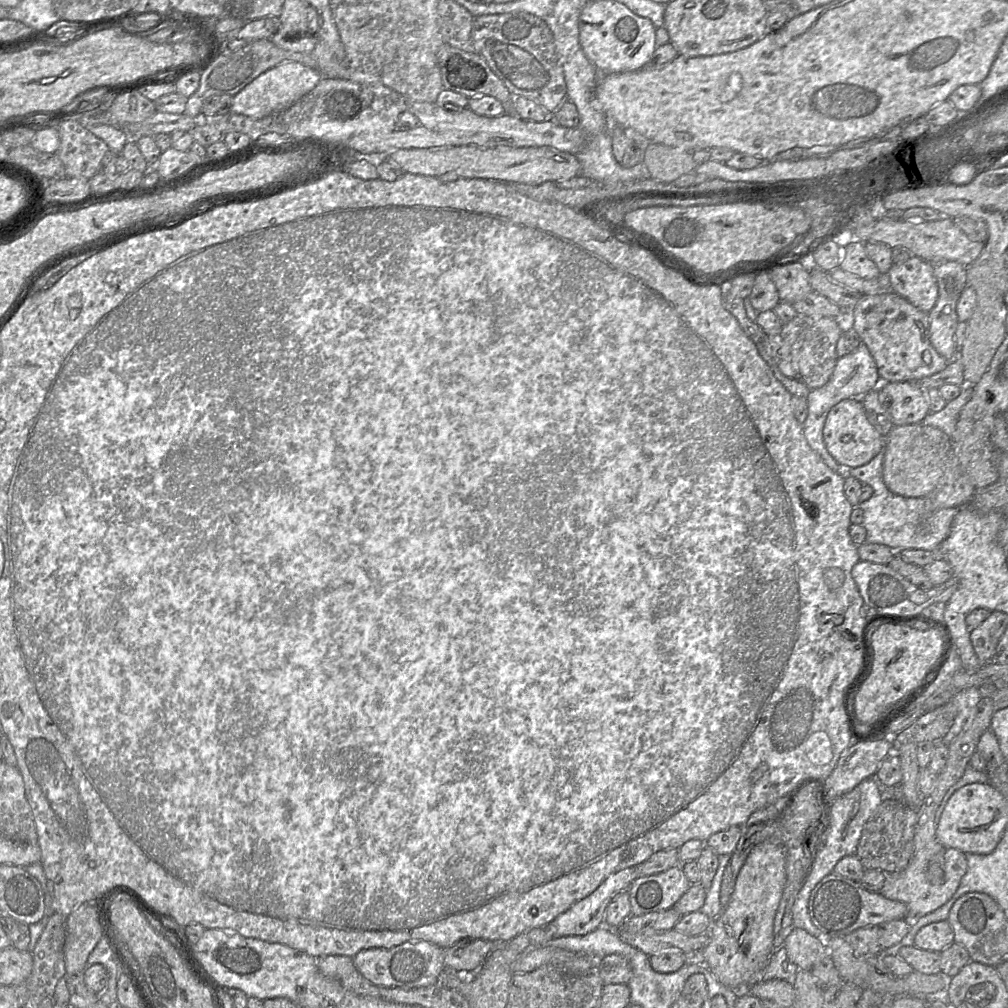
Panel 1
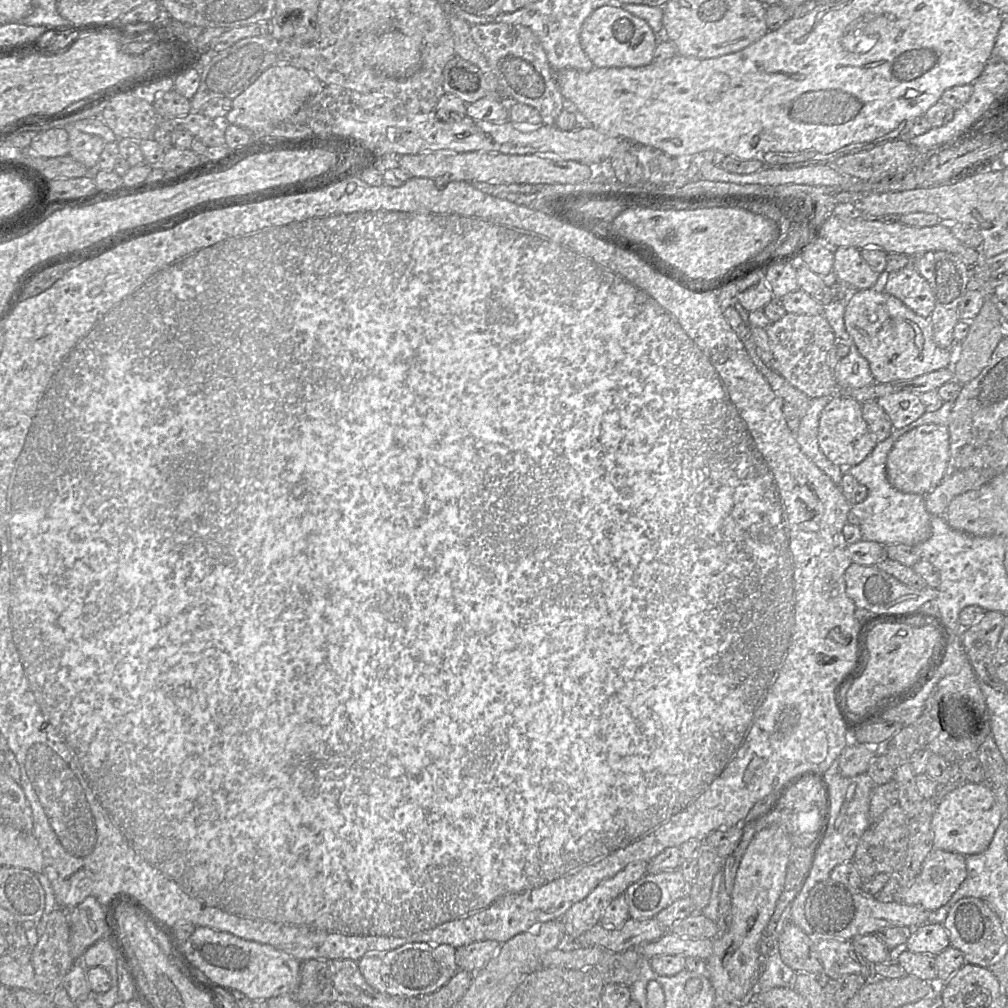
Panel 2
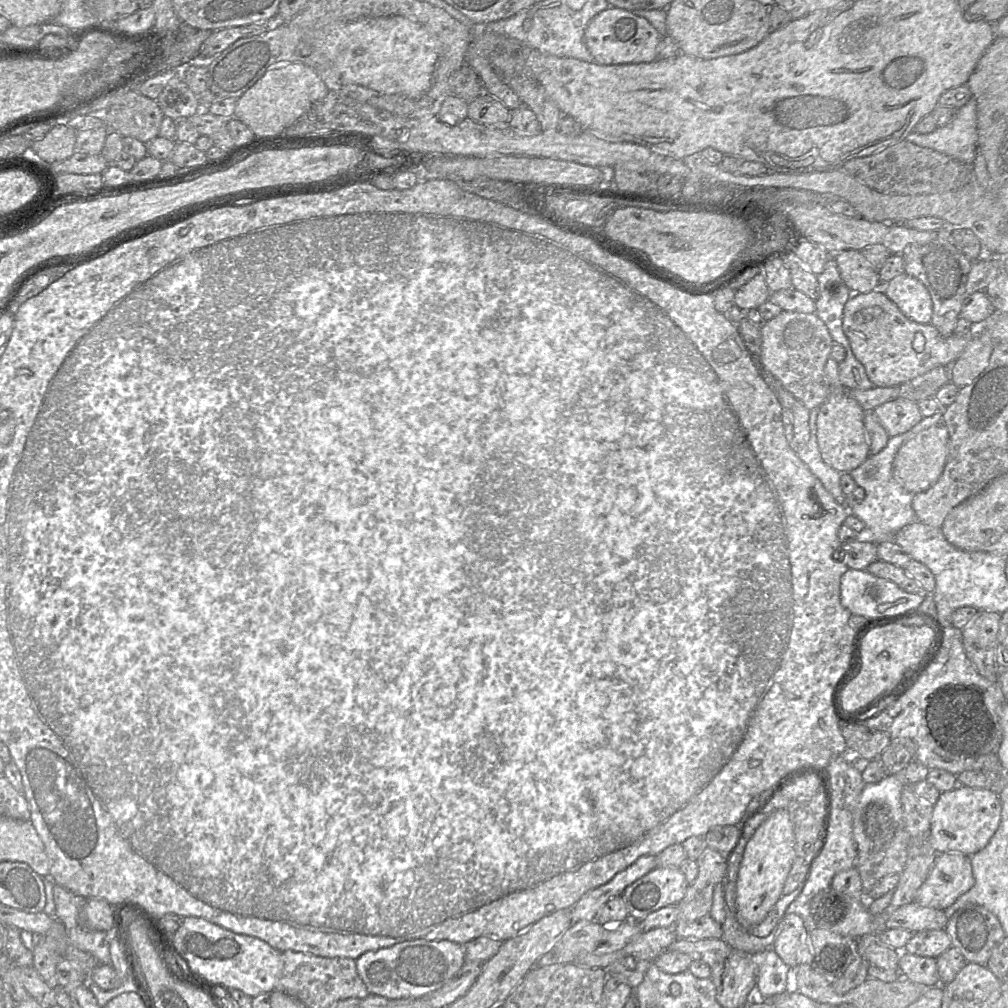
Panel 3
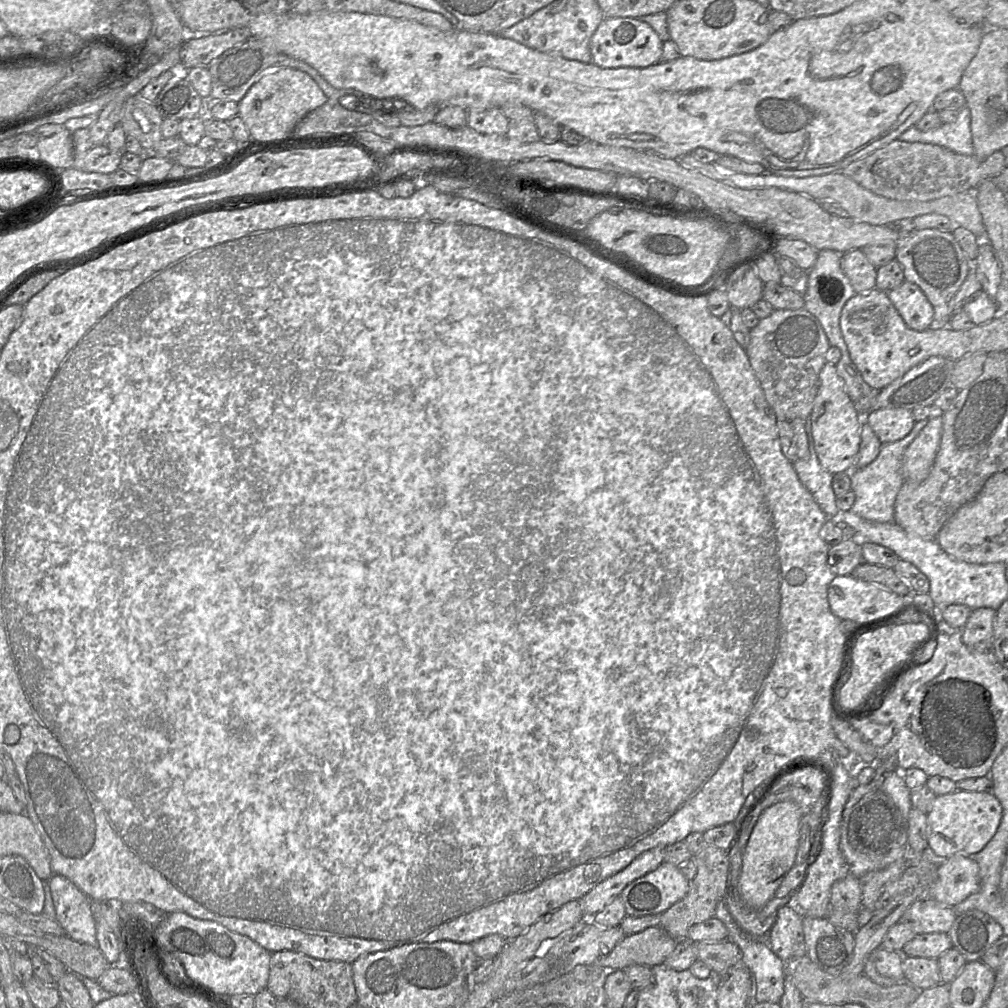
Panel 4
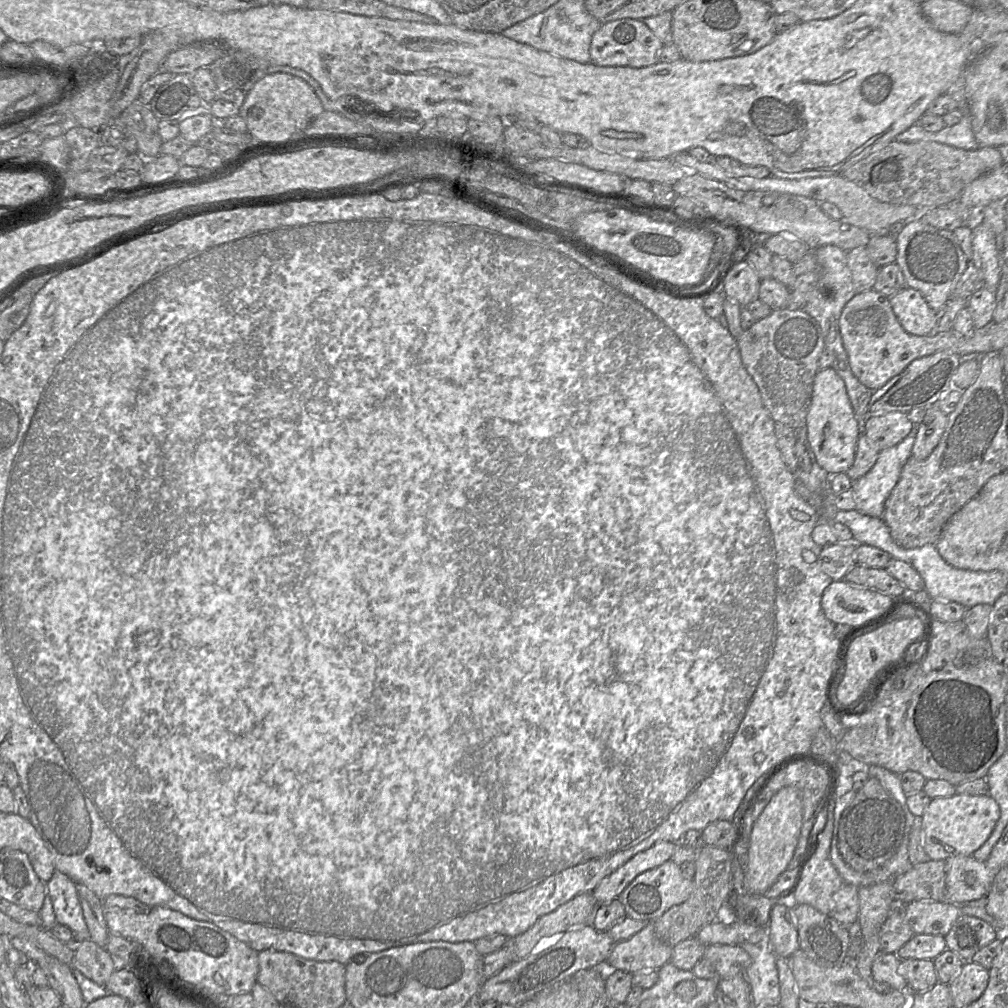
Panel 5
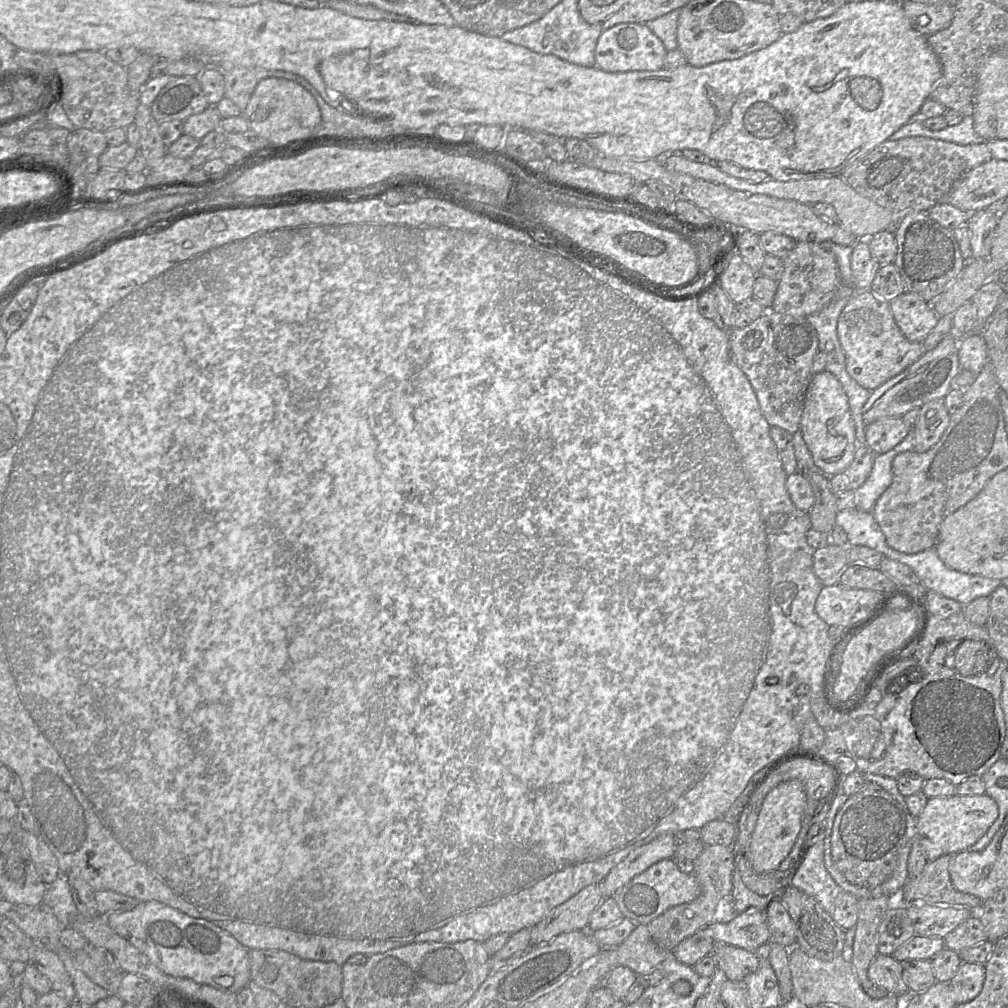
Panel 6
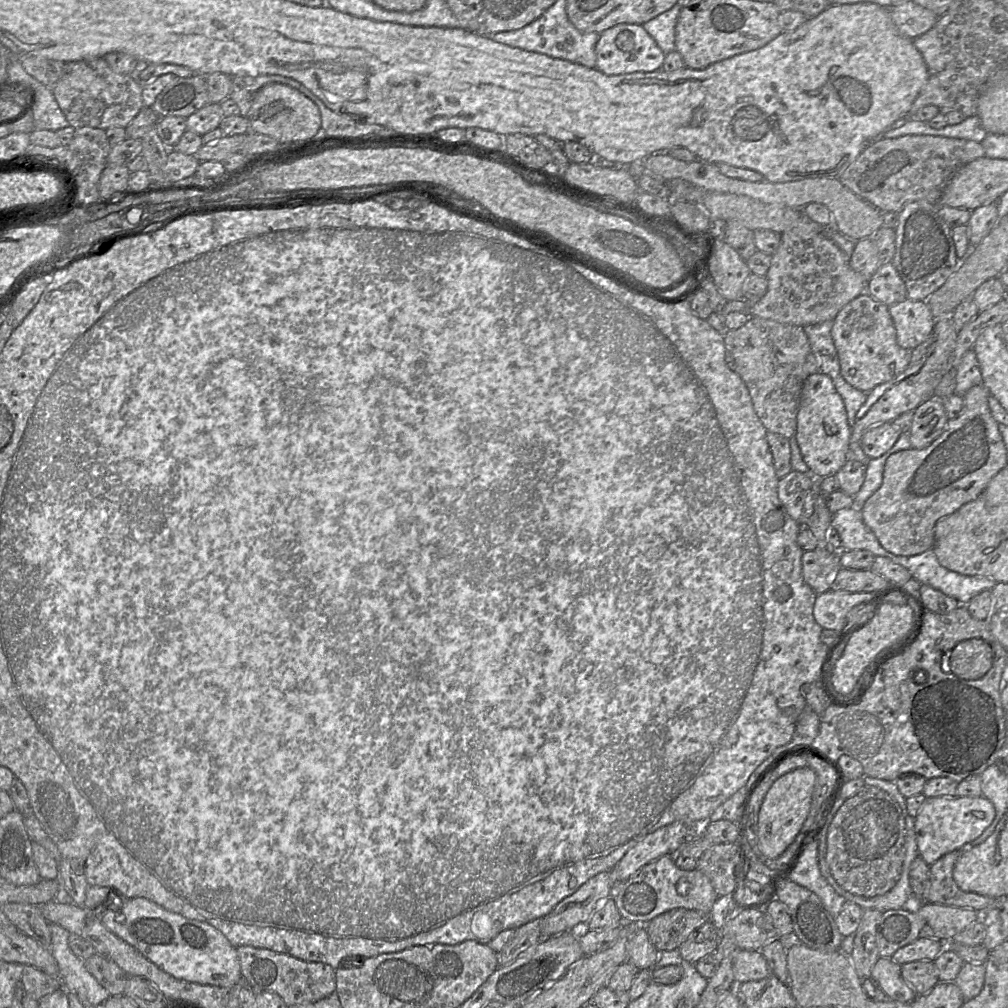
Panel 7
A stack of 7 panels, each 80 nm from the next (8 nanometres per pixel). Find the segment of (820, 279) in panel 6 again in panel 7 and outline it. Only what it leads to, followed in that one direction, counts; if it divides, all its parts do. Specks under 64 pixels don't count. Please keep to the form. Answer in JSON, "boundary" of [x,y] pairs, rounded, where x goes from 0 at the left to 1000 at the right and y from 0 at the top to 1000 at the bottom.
{"boundary":[[[775,231],[775,240],[765,254],[760,272],[760,292],[744,304],[744,314],[764,316],[799,324],[827,317],[843,299],[859,290],[861,279],[847,269],[842,256],[816,231]]]}

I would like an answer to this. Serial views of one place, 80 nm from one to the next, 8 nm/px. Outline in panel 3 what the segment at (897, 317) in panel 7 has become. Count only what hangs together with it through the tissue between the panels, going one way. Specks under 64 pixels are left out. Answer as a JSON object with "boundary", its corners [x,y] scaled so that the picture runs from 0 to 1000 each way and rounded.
{"boundary":[[[897,270],[873,285],[901,316],[913,321],[924,320],[926,300],[913,278]]]}

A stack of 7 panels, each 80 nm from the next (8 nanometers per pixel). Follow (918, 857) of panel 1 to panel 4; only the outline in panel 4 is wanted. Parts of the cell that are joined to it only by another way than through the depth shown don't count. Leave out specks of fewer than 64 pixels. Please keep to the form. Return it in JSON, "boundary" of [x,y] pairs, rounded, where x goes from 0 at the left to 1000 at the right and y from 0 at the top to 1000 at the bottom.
{"boundary":[[[946,848],[936,853],[931,860],[931,871],[923,882],[922,891],[945,900],[972,882],[970,857],[961,849]]]}

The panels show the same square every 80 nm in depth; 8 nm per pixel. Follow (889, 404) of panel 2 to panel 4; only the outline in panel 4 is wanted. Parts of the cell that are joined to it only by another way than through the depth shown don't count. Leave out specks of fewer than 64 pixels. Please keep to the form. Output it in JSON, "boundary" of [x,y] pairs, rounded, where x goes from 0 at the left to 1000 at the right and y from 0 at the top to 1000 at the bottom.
{"boundary":[[[896,405],[864,407],[858,412],[857,418],[862,421],[875,440],[897,435],[909,420],[905,408]]]}

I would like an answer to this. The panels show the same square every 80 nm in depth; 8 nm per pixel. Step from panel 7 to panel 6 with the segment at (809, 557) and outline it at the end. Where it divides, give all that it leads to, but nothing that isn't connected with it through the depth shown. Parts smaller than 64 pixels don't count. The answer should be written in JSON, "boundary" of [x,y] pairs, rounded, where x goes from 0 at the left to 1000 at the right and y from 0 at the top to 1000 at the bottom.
{"boundary":[[[821,540],[816,544],[810,545],[807,550],[807,565],[816,581],[831,579],[834,568],[841,561],[841,542]]]}

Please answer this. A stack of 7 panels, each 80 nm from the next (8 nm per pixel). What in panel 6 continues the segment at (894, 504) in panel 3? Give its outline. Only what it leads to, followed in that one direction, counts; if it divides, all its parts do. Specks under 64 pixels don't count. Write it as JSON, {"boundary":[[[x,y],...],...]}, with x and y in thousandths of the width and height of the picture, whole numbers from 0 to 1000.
{"boundary":[[[903,427],[901,432],[883,447],[868,451],[866,463],[859,477],[847,487],[848,504],[864,508],[877,487],[886,477],[885,458],[895,448],[907,447],[908,431]]]}

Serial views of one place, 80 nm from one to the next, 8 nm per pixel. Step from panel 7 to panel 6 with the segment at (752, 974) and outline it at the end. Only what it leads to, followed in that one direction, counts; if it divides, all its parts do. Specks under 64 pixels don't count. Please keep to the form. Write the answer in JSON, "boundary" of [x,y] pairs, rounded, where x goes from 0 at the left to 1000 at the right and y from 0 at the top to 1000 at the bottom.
{"boundary":[[[710,937],[706,947],[710,958],[718,963],[721,971],[733,975],[749,964],[755,953],[751,944],[721,937]]]}

